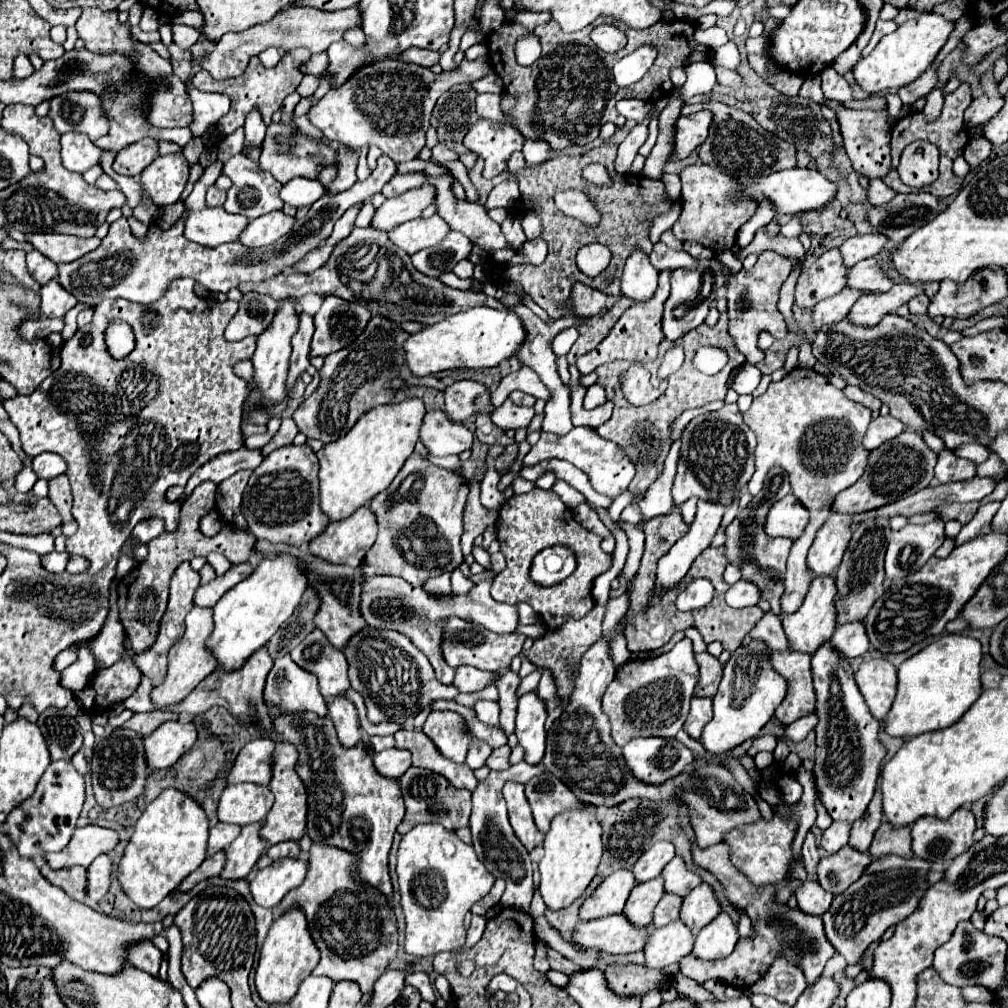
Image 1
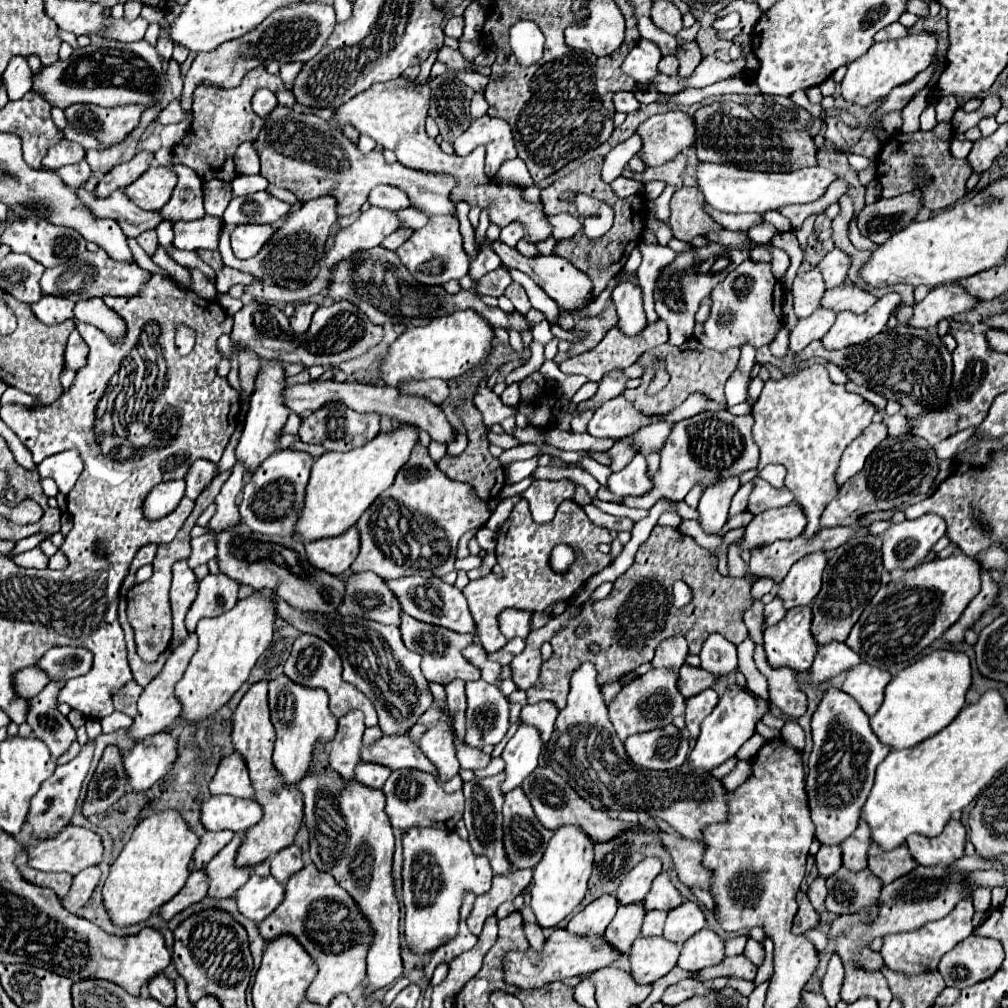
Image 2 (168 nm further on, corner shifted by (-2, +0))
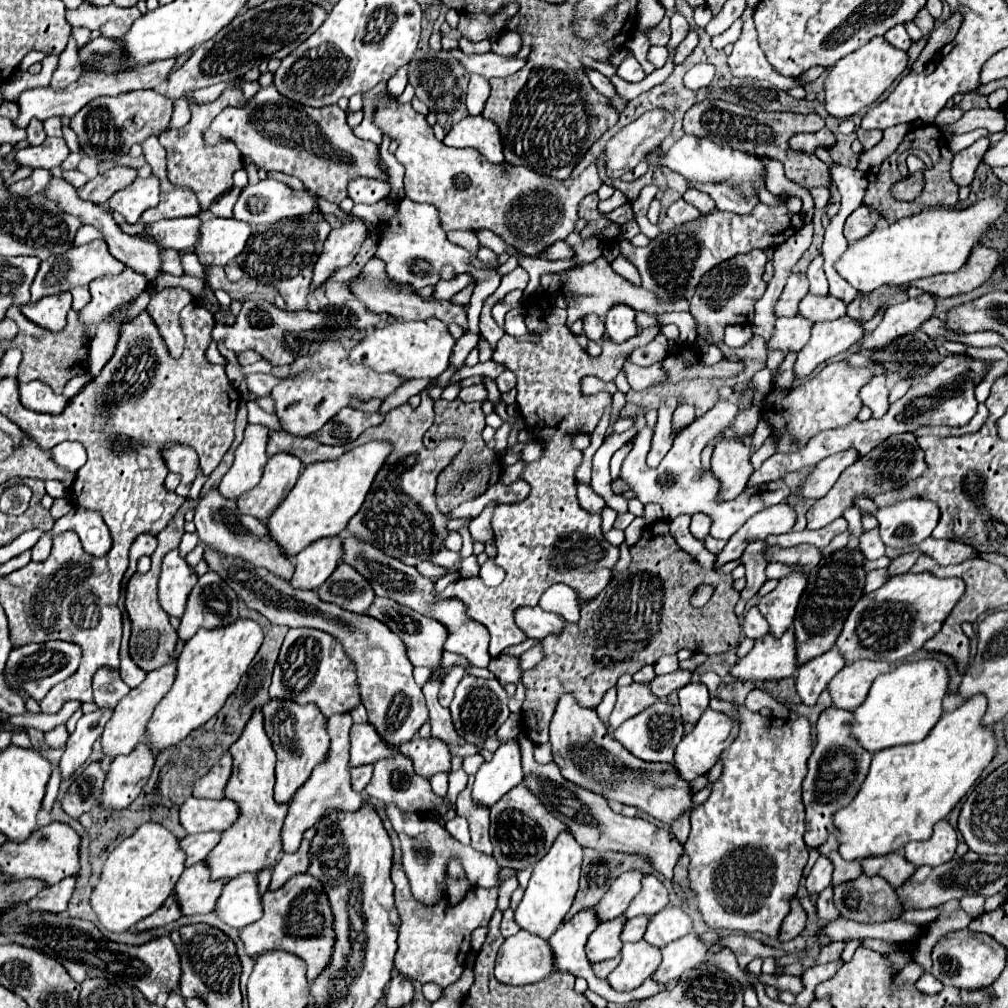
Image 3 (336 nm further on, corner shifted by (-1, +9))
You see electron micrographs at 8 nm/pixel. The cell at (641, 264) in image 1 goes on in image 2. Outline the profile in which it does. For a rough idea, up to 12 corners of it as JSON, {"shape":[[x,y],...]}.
{"shape":[[618,284],[612,302],[624,336],[638,336],[646,326],[642,290]]}

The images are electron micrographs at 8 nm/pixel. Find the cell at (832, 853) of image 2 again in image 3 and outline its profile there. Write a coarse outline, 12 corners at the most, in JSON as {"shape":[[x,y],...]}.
{"shape":[[819,855],[807,875],[807,891],[821,893],[831,885],[833,863]]}

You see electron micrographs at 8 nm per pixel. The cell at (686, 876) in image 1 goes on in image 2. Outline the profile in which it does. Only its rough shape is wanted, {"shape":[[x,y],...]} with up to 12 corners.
{"shape":[[658,874],[644,898],[646,912],[682,904],[668,874]]}

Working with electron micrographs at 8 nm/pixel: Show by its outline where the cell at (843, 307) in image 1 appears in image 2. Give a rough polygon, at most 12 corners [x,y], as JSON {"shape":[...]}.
{"shape":[[818,308],[798,320],[788,340],[790,350],[802,352],[820,340],[834,324],[836,312]]}

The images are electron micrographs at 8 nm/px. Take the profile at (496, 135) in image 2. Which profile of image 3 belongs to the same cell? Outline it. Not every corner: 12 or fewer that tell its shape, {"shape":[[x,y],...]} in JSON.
{"shape":[[469,115],[445,135],[447,147],[473,147],[505,161],[497,125]]}

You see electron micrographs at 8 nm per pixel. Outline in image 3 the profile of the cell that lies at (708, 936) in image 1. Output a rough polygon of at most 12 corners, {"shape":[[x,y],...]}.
{"shape":[[689,933],[663,947],[653,979],[671,983],[701,965],[707,945]]}

